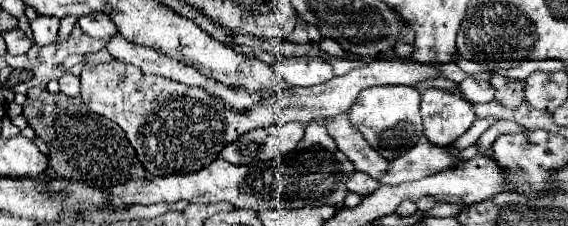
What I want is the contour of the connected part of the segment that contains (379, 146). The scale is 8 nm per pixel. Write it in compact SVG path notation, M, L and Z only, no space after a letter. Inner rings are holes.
M372 86L358 94L348 112L350 124L362 132L366 142L386 160L394 160L410 150L422 136L420 118L420 90L412 86Z

